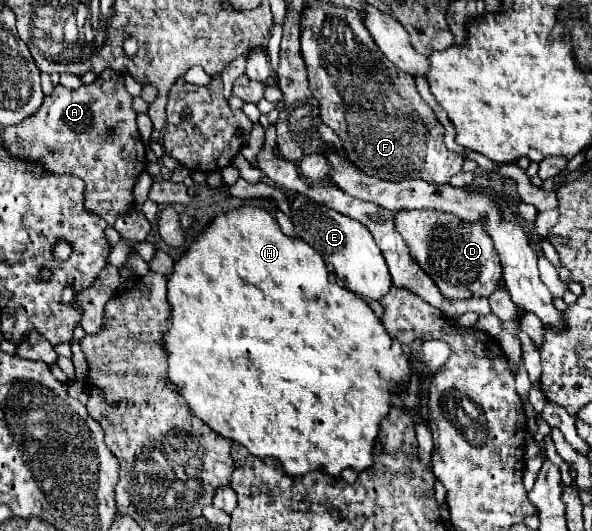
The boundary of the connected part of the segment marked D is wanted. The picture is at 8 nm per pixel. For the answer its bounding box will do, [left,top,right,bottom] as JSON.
[395,210,503,298]

